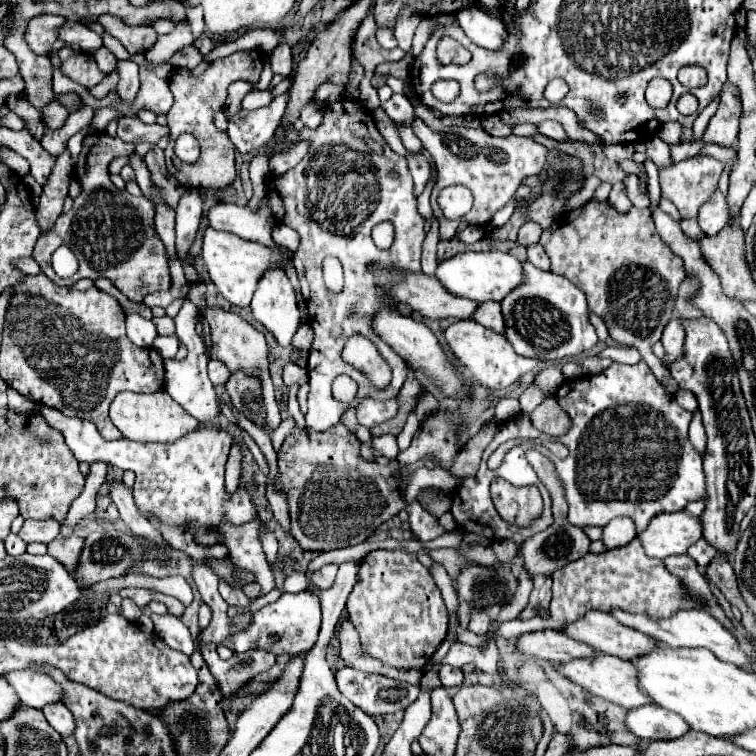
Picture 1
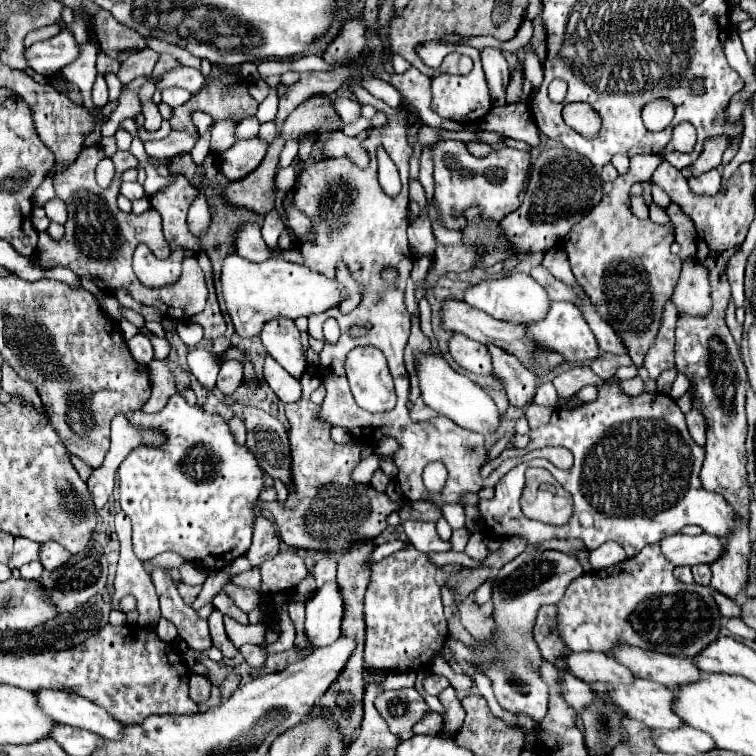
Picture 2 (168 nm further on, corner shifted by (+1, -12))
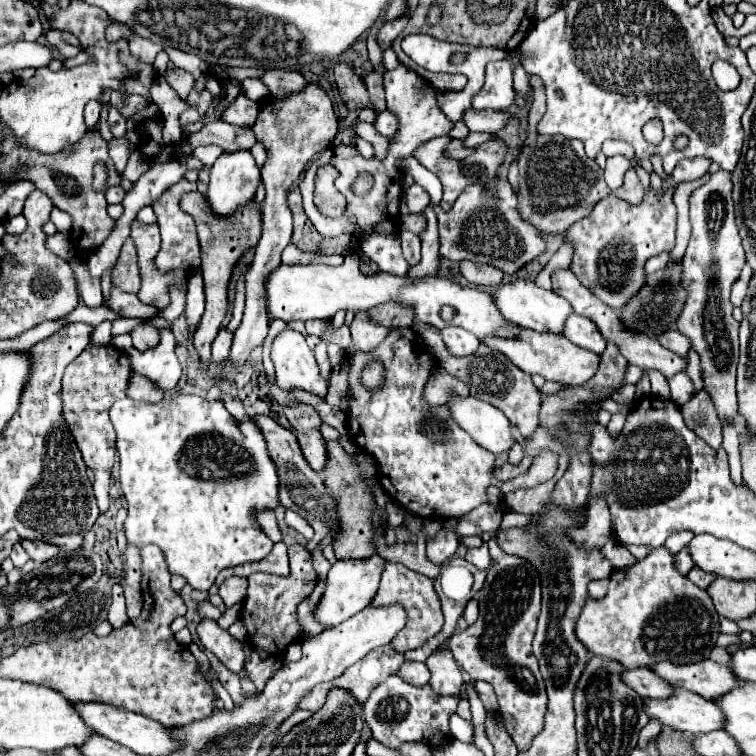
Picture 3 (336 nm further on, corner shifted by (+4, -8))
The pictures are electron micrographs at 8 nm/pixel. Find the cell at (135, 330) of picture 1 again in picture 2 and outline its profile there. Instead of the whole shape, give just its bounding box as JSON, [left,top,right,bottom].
[127,334,153,364]

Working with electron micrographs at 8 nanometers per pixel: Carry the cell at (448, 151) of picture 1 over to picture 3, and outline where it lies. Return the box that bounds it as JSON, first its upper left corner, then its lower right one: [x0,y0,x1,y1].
[414,136,508,210]

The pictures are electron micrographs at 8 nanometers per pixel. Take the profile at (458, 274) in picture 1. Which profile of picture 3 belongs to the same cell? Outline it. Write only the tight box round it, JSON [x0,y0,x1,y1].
[492,278,572,334]

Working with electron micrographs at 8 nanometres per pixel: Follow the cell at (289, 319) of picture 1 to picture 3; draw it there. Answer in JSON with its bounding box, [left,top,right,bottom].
[270,328,328,396]

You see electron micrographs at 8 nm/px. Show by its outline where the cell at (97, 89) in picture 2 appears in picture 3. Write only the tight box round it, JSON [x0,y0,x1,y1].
[84,100,100,128]

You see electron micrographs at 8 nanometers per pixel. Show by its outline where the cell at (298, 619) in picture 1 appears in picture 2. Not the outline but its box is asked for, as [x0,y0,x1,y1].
[305,582,343,648]

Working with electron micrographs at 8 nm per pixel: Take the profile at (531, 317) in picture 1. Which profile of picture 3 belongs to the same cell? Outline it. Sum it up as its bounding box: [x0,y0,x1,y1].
[564,314,606,354]

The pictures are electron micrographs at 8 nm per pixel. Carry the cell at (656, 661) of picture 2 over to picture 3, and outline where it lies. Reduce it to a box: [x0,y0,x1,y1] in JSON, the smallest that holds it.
[650,658,738,700]

